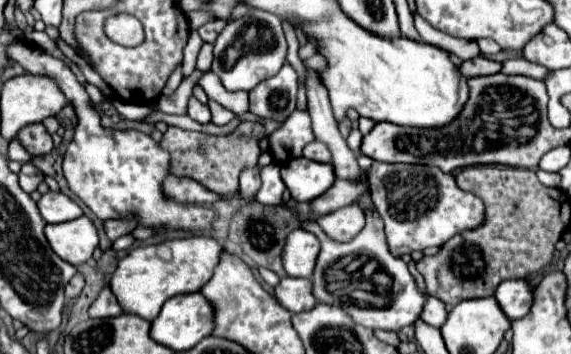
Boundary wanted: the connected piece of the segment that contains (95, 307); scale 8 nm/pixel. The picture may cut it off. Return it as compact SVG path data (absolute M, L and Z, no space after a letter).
M105 285L99 293L99 297L95 299L95 303L89 307L89 317L97 317L97 319L105 319L105 317L117 317L121 315L121 307L115 299L115 295L111 293L111 289Z

